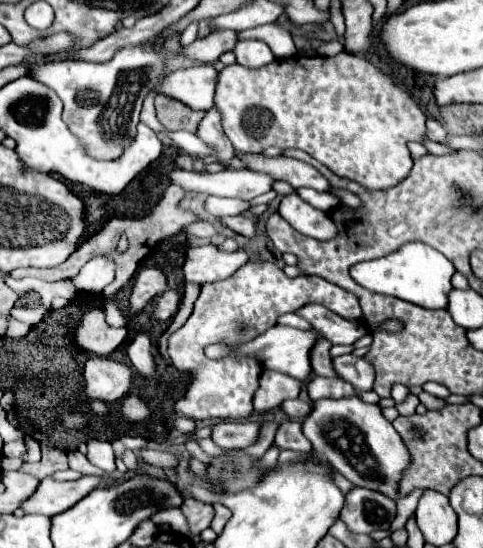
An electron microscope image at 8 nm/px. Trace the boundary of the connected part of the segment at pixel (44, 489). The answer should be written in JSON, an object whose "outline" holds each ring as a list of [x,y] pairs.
{"outline":[[[47,477],[39,483],[37,491],[29,499],[25,499],[25,503],[21,503],[21,509],[23,513],[41,513],[53,517],[73,507],[99,483],[99,477],[81,477],[77,481],[55,481]]]}

